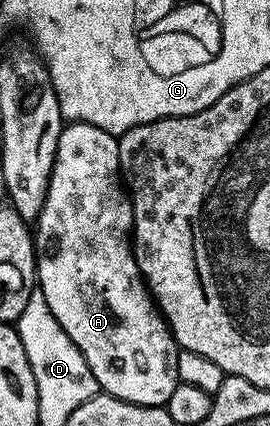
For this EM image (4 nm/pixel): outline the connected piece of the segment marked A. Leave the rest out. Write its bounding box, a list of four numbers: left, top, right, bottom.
[32,122,180,407]

